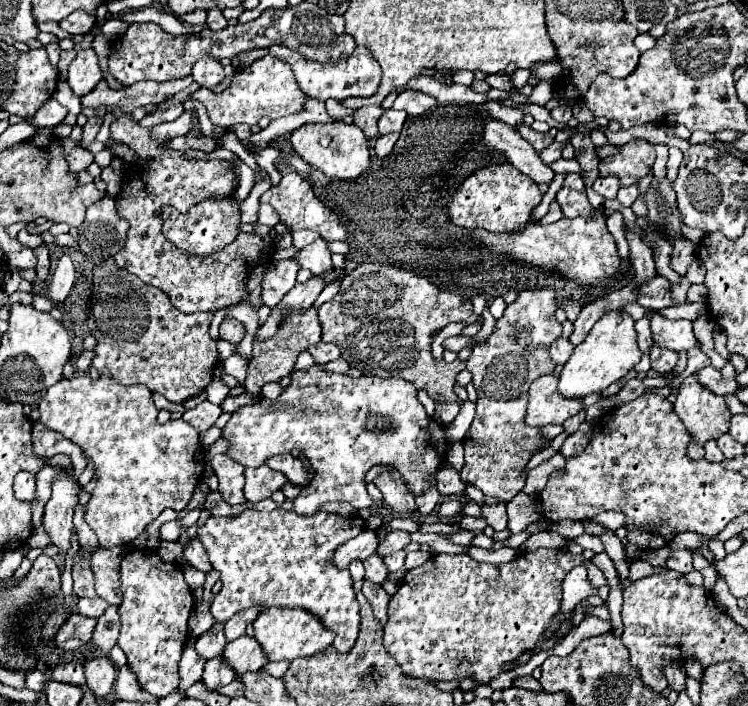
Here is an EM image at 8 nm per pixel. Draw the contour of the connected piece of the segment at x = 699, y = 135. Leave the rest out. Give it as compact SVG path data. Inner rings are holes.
M695 131L692 132L689 142L693 144L707 144L710 146L715 146L715 143L723 143L716 139L713 133L708 133L705 131Z

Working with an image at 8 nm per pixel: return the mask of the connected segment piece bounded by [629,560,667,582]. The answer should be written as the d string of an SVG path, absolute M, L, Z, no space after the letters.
M638 560L629 567L629 579L635 582L643 577L647 577L654 573L665 573L667 569L653 567L646 561Z

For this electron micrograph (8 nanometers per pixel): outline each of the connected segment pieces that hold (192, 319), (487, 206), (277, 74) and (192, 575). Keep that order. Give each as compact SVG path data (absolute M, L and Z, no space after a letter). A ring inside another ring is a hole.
M111 257L103 259L93 269L93 295L91 295L91 309L89 309L89 329L97 339L93 367L101 375L113 377L123 385L141 383L149 387L153 393L161 393L171 403L183 403L189 397L199 395L213 379L211 369L219 359L217 341L209 337L211 321L213 321L213 313L185 315L177 311L161 289L147 285L135 275L117 267L115 261L111 261Z
M489 165L477 173L473 173L465 183L453 193L447 209L451 223L467 229L487 229L487 231L517 231L523 229L531 217L531 211L541 201L541 191L535 181L523 173L519 173L513 165Z
M265 55L247 69L235 71L231 85L221 95L215 95L209 89L199 89L197 93L193 93L193 99L201 101L207 107L209 119L215 127L229 129L235 123L245 123L249 127L257 125L261 117L269 117L273 121L285 115L299 113L303 109L305 95L301 93L293 77L291 65L287 65L283 59L277 59L273 55Z
M182 561L181 566L183 569L184 579L190 588L195 589L199 586L203 586L203 583L205 582L205 574L203 572L188 565L186 561Z

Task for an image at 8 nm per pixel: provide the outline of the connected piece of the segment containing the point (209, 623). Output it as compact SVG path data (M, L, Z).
M199 601L189 617L189 633L193 637L203 635L205 631L209 631L215 625L215 619L211 615L211 601Z

